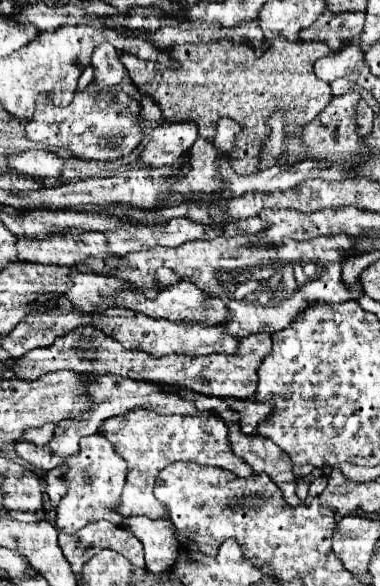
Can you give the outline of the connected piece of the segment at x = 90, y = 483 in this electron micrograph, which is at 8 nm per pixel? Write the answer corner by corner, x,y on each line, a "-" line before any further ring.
93,433
81,439
79,453
65,457
61,467
67,467
63,475
63,483
67,487
67,495
61,499
57,507
57,525
65,533
77,533
91,521
111,521
115,525
123,523
123,515
115,513
115,505
119,505
119,497
127,479
127,463
119,453
115,453
113,445
101,433

